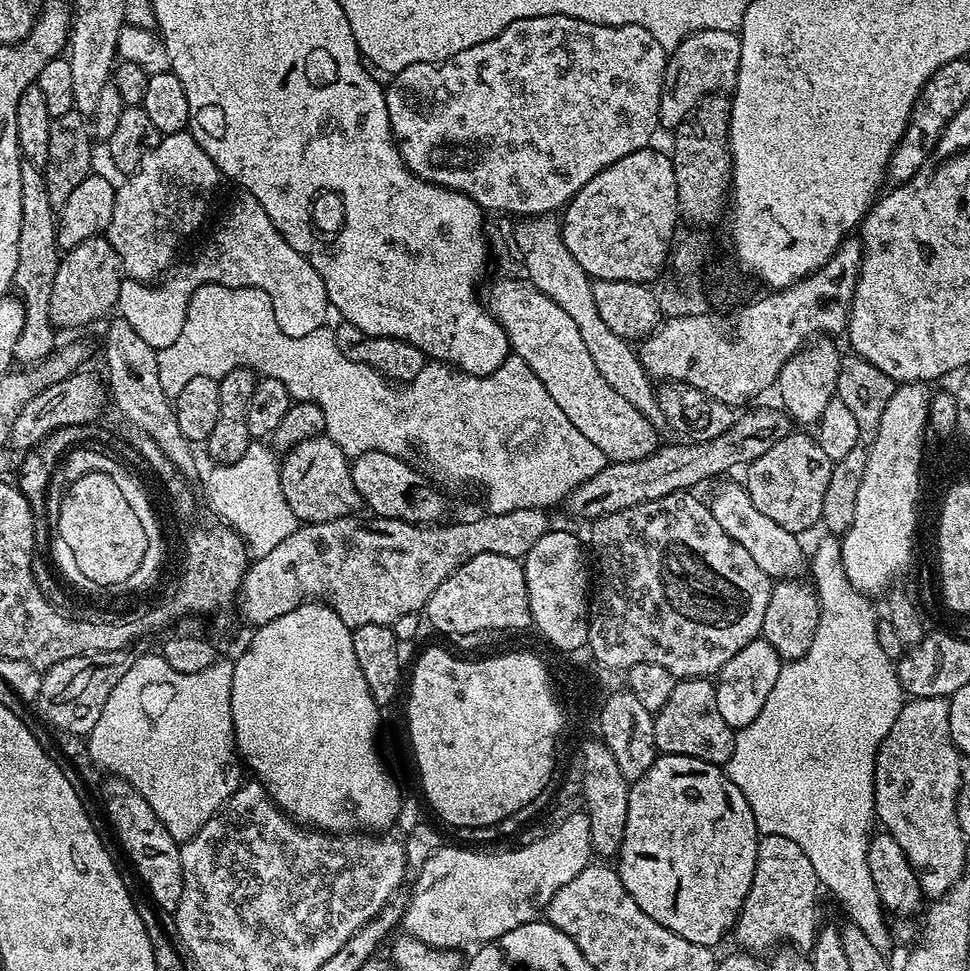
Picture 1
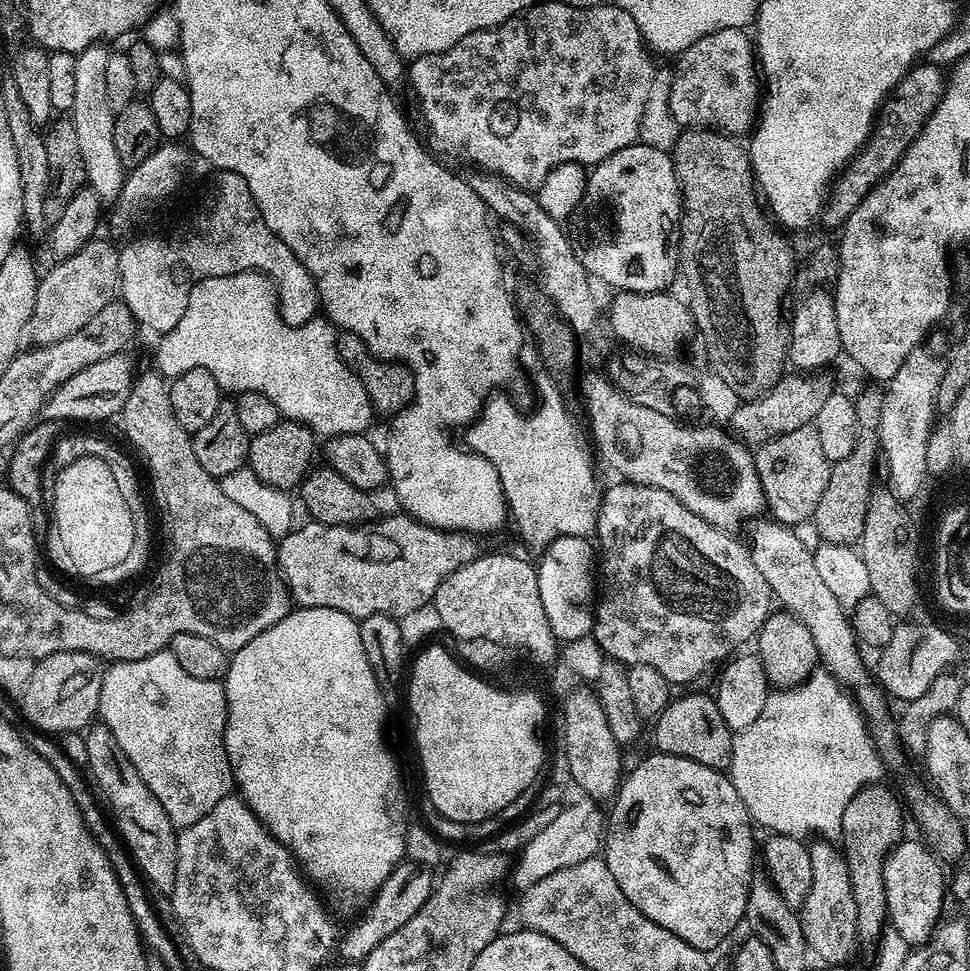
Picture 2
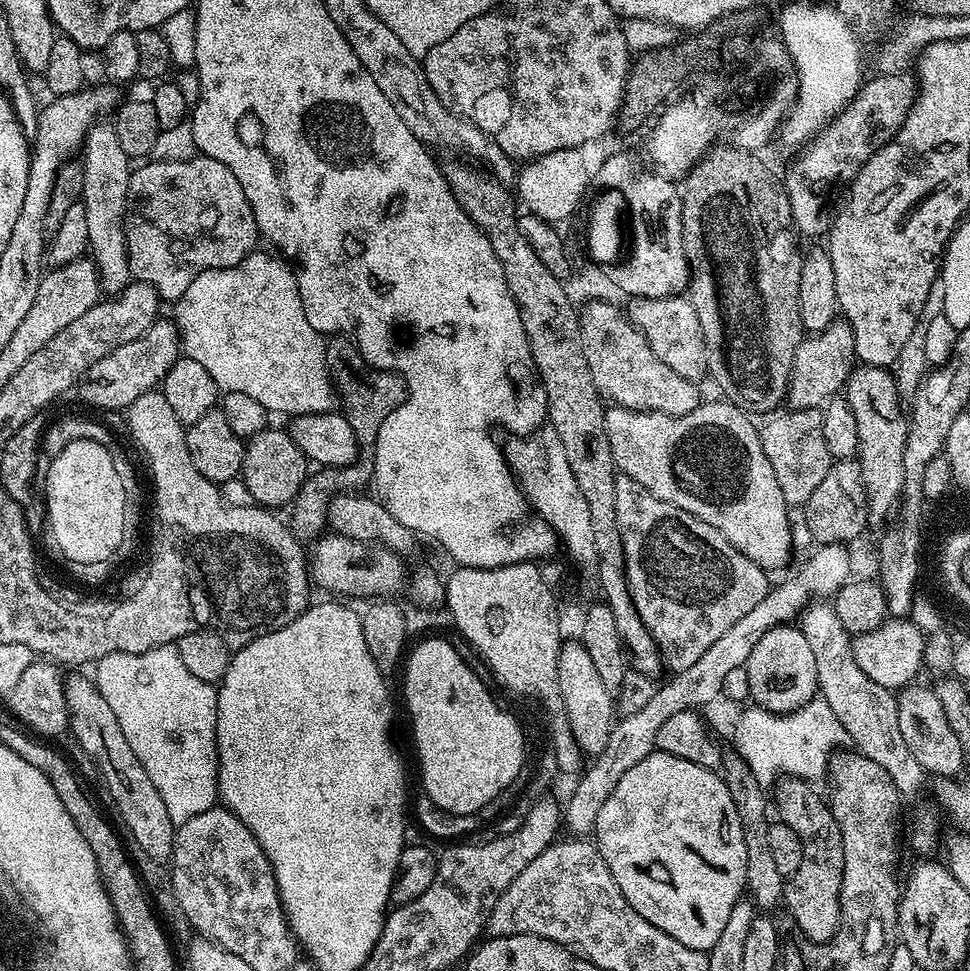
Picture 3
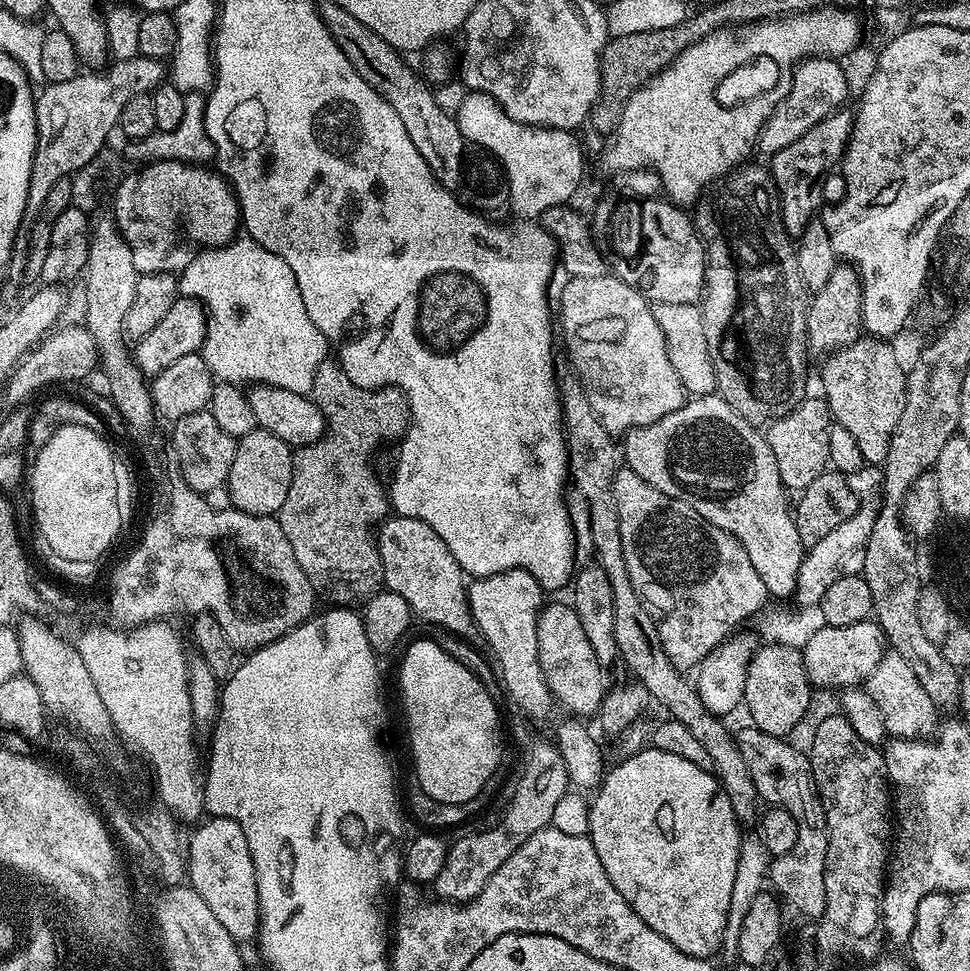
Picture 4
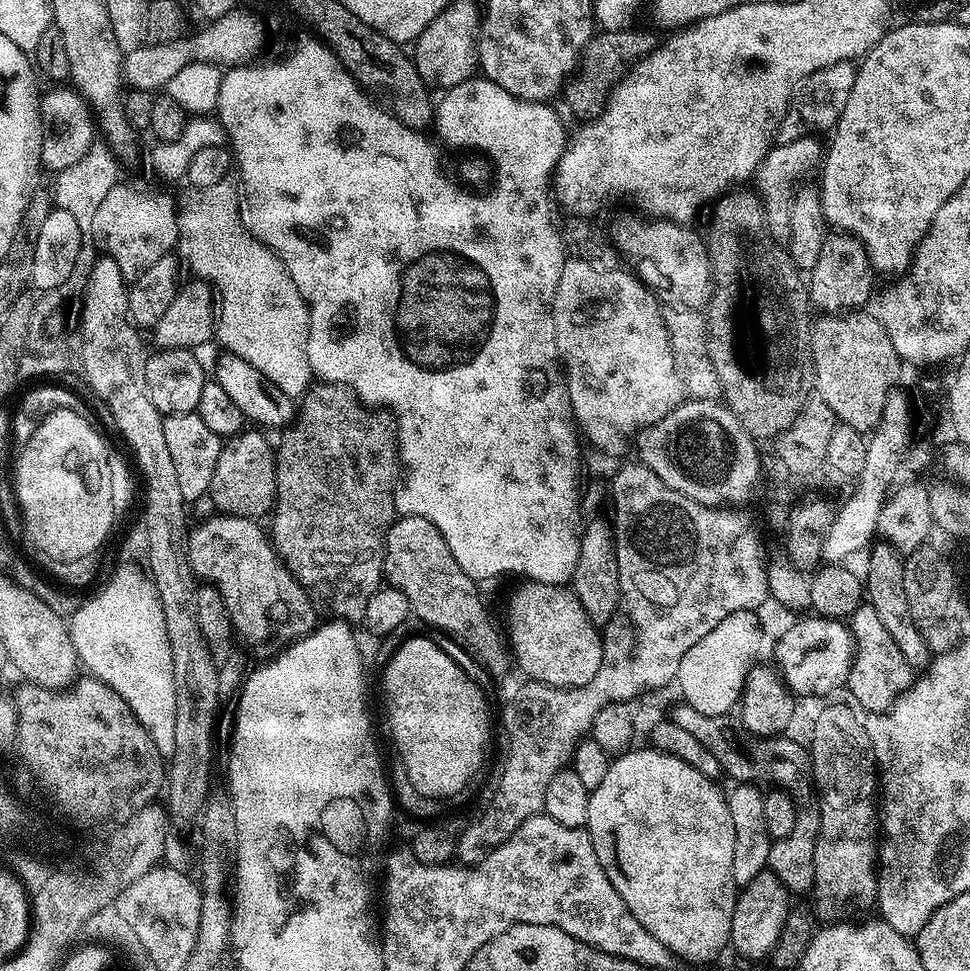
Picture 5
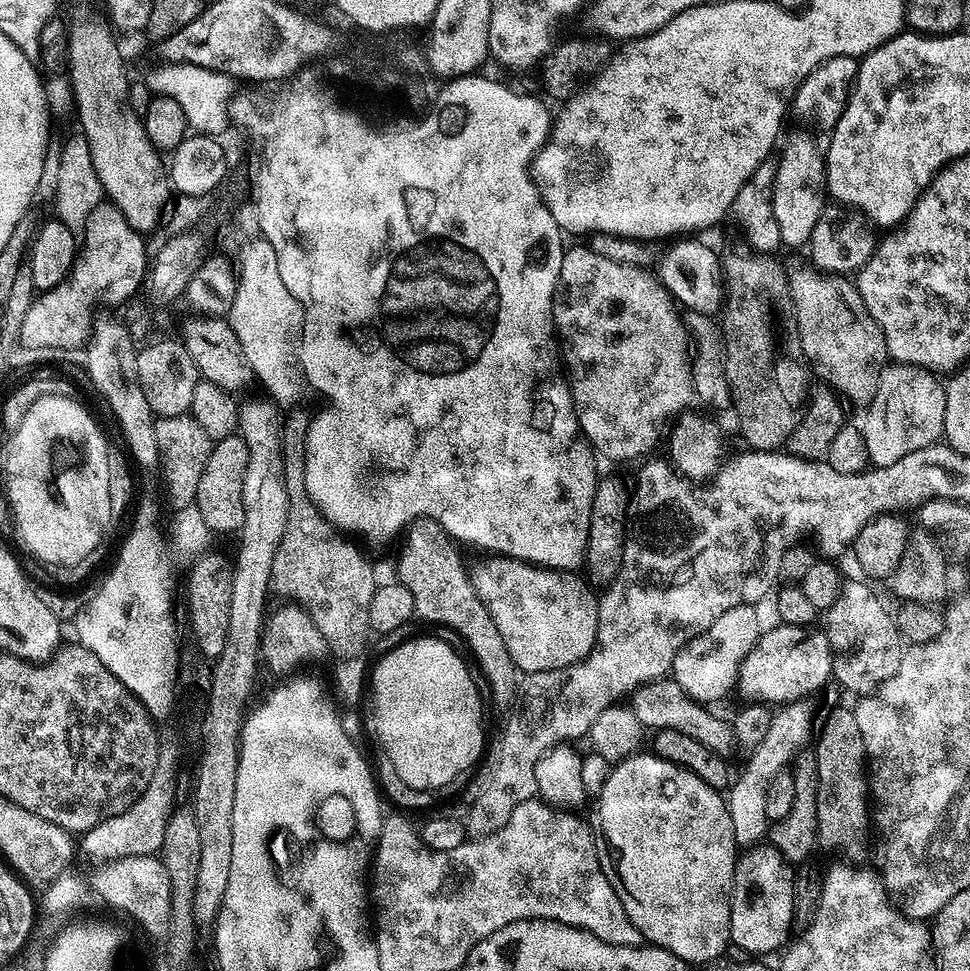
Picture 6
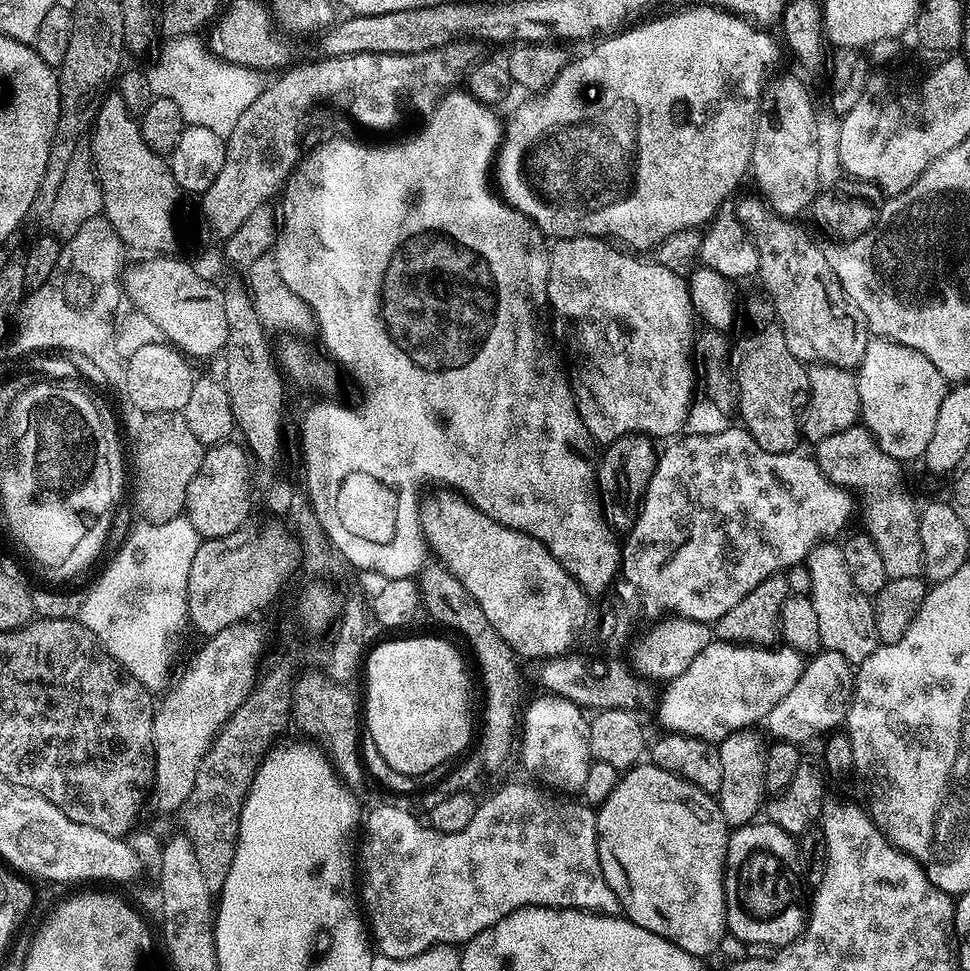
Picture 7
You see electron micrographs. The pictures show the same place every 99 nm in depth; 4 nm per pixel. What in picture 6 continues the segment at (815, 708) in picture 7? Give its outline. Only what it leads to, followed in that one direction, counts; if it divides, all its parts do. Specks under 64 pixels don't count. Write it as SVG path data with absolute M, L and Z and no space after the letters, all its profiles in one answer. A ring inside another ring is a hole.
M807 699L795 700L793 704L785 704L773 715L770 722L770 730L766 730L766 738L754 749L751 749L748 765L740 777L731 781L726 792L726 803L730 810L730 826L734 826L734 838L737 845L755 846L767 837L770 821L766 818L766 790L770 790L770 782L779 772L785 771L795 761L801 752L809 747L814 736L814 724L812 728L812 708Z

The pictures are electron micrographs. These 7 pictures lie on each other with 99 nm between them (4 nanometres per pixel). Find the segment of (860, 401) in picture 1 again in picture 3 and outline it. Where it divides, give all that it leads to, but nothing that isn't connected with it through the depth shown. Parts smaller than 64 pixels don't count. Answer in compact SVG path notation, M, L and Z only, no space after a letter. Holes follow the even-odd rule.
M833 461L830 470L822 478L821 485L810 494L805 505L803 505L804 522L809 534L816 540L817 545L822 544L848 544L850 540L856 539L868 526L868 499L865 494L865 486L862 482L861 466L859 461Z

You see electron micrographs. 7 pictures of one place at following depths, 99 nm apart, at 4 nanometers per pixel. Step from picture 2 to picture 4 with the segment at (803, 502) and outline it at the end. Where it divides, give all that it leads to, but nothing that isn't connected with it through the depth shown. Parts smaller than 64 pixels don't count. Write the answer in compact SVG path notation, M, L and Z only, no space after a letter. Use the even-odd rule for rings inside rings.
M805 398L790 414L767 425L766 439L770 450L774 450L774 462L778 462L778 474L785 489L803 490L829 467L830 430L834 421L827 399L819 399Z

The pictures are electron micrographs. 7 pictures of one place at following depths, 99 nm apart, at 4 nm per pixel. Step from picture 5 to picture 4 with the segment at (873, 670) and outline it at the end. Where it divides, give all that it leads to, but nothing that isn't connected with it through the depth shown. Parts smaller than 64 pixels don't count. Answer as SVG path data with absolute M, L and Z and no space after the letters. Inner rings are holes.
M885 651L878 666L867 678L866 691L870 698L874 698L878 710L882 710L884 727L889 737L914 740L931 737L937 731L938 705L932 701L930 694L926 694L926 690L922 690L922 682L914 678L914 670L906 666L906 658L902 658L897 652Z

